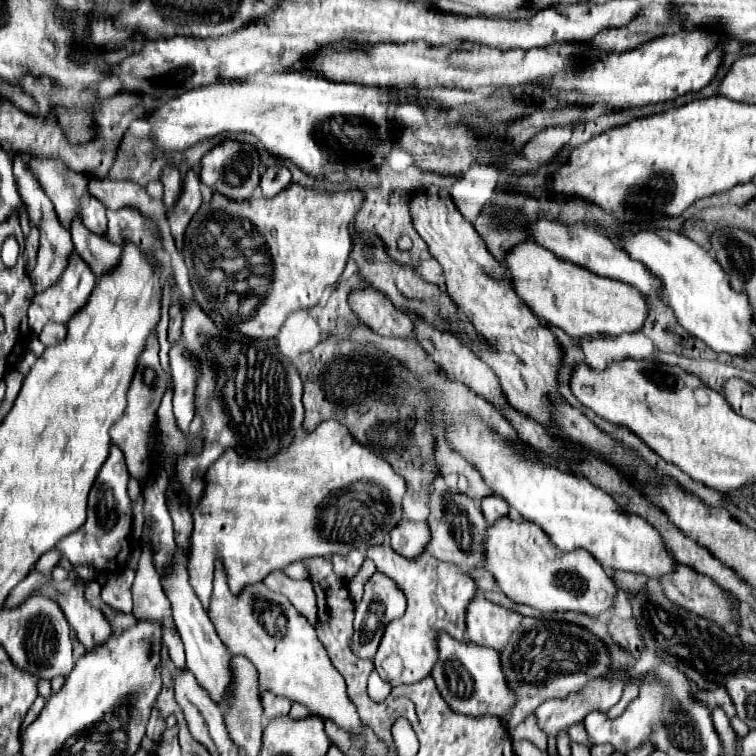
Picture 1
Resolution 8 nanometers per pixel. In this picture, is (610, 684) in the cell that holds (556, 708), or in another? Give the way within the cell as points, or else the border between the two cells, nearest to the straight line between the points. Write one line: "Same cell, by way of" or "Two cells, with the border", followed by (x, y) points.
Same cell, by way of (582, 698)

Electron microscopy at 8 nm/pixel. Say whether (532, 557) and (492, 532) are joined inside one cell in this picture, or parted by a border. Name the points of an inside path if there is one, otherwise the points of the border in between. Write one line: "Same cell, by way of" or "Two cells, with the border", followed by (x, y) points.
Same cell, by way of (520, 540)

